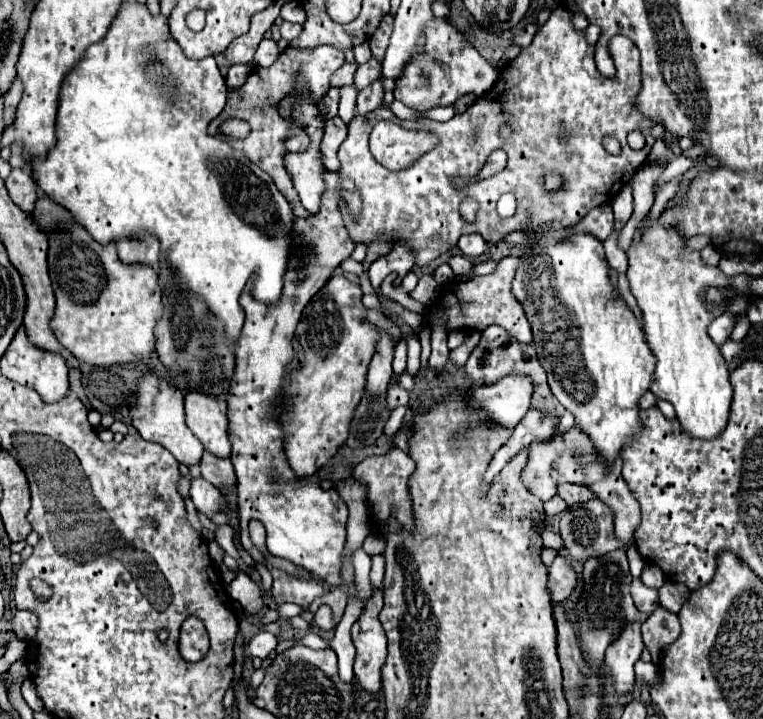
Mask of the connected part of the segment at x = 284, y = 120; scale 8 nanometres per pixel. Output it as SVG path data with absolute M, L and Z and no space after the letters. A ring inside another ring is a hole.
M318 45L314 49L288 47L270 67L256 67L248 75L248 79L242 87L228 89L228 103L226 103L224 111L220 113L220 117L208 125L208 133L218 137L216 129L228 117L240 117L240 119L248 121L252 127L252 133L242 141L232 141L232 147L242 151L254 165L258 165L262 171L266 171L274 179L280 193L284 193L284 197L288 199L290 205L298 205L300 197L294 189L292 175L286 171L286 165L284 165L284 155L288 153L284 141L286 141L288 131L304 129L294 119L292 111L294 111L296 103L302 103L302 101L318 103L328 93L330 79L342 65L344 65L344 53L340 49L334 49L328 45ZM296 83L304 83L304 85L296 87Z

